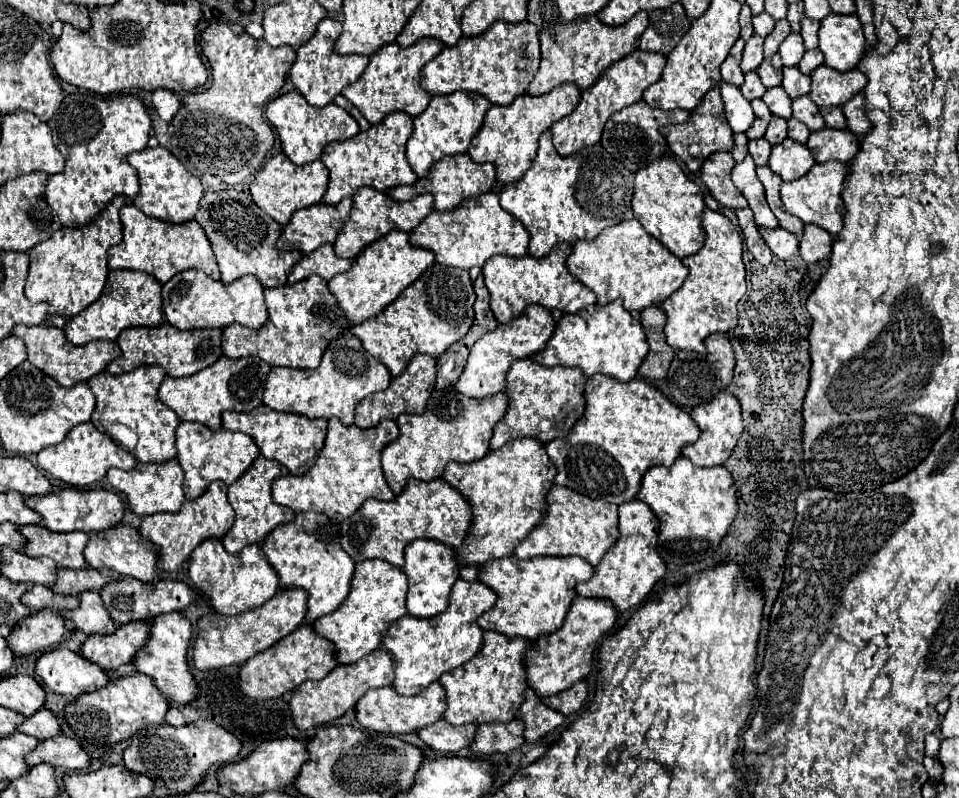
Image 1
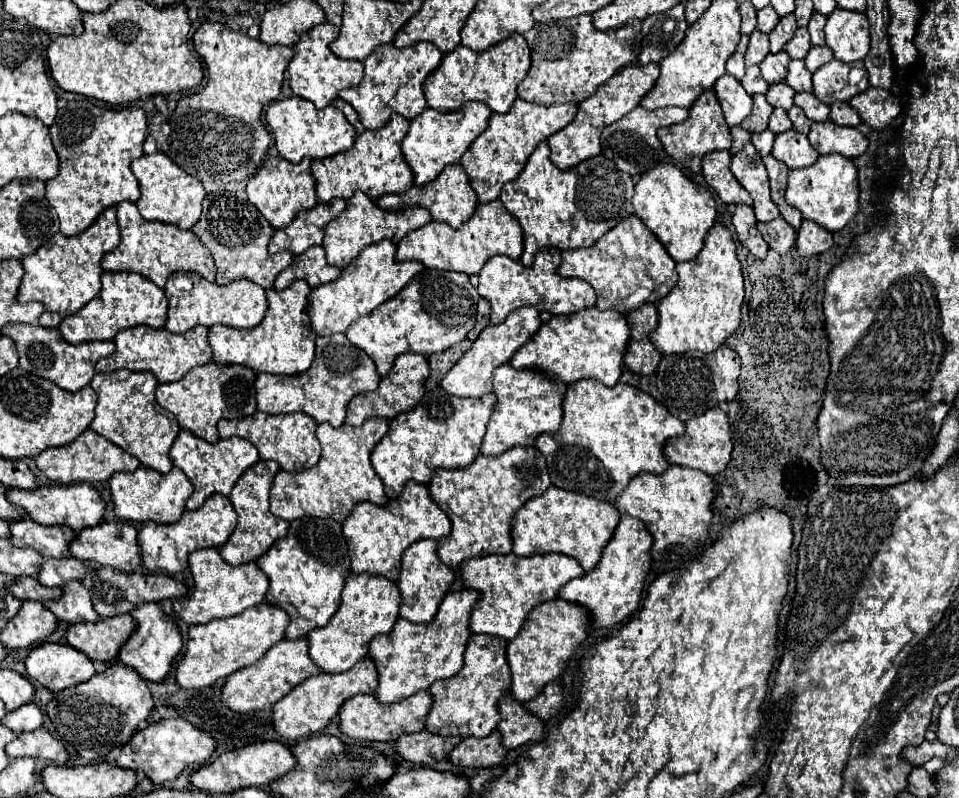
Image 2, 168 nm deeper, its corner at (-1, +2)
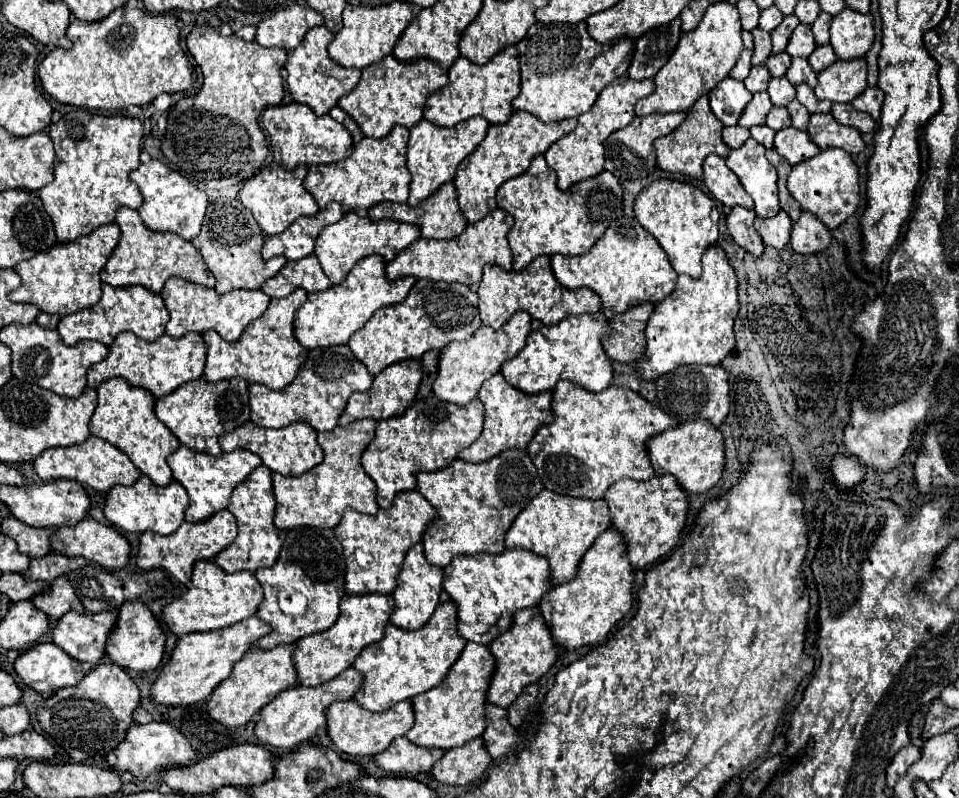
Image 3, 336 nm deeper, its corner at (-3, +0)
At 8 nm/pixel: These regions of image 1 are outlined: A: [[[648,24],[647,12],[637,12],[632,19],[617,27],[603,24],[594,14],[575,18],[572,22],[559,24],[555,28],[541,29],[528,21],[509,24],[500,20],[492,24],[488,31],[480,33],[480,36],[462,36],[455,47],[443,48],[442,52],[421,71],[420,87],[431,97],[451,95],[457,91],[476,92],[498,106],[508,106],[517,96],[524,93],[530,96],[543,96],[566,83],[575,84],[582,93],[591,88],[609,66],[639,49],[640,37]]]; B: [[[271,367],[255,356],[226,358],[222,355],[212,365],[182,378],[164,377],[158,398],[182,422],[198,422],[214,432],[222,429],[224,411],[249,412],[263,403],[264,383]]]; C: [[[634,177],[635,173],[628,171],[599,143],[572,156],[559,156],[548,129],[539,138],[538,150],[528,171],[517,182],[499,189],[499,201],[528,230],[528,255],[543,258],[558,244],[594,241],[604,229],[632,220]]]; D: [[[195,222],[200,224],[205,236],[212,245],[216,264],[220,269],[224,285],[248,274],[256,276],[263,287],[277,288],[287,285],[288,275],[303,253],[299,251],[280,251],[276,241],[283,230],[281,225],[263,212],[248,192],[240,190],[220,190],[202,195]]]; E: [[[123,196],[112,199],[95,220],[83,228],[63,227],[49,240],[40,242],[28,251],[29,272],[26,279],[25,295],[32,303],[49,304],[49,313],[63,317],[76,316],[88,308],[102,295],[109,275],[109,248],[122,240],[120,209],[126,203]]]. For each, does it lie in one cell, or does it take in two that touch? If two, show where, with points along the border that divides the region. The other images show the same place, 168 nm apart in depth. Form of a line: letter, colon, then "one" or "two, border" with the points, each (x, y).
A: two, border (539, 29), (537, 37), (539, 40), (540, 61), (536, 73), (525, 87), (525, 92)
B: one
C: one
D: one
E: one

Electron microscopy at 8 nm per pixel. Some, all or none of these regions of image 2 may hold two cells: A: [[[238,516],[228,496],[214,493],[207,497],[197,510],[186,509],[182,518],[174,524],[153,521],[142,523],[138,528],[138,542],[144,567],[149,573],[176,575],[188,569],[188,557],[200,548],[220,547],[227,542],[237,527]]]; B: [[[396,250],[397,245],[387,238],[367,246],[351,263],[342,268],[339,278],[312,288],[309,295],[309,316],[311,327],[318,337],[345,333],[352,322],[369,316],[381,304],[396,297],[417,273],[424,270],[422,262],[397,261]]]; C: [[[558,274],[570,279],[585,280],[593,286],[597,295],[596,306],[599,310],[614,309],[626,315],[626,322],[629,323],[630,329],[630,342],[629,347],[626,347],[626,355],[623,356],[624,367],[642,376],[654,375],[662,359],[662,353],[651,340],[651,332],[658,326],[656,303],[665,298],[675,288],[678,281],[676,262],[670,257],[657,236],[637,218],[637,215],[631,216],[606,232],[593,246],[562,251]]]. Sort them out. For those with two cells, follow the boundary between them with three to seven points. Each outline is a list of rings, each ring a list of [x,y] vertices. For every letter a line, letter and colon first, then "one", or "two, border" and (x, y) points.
A: one
B: one
C: two, border (655, 304), (645, 302), (625, 314)

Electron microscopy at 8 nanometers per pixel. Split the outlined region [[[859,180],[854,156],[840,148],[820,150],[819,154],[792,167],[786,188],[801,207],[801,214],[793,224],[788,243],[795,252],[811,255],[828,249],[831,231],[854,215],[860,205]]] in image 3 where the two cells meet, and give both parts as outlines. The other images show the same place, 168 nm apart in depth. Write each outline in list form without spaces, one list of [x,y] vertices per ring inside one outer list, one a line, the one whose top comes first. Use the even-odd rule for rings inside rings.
[[[835,148],[820,150],[819,154],[793,166],[786,188],[800,204],[801,211],[811,212],[832,231],[857,211],[860,205],[859,180],[860,174],[854,156]]]
[[[801,211],[793,224],[789,243],[791,248],[802,255],[822,253],[831,243],[831,231],[811,212]]]

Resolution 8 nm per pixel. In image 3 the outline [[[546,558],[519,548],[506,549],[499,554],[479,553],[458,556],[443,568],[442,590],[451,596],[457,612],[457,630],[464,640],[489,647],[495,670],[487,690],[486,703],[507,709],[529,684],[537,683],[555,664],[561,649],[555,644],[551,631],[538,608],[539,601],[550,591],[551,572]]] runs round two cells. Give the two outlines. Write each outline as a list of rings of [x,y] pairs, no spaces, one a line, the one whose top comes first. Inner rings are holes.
[[[519,548],[506,549],[499,554],[479,553],[466,556],[458,556],[443,568],[442,590],[451,596],[457,612],[457,630],[464,640],[484,644],[488,646],[498,639],[503,632],[514,623],[514,615],[524,608],[537,607],[539,601],[550,591],[551,572],[546,558],[538,556],[535,552]]]
[[[536,607],[524,608],[515,613],[511,627],[488,644],[488,647],[495,659],[495,670],[487,690],[486,703],[504,709],[520,696],[526,686],[537,683],[555,664],[561,652]]]

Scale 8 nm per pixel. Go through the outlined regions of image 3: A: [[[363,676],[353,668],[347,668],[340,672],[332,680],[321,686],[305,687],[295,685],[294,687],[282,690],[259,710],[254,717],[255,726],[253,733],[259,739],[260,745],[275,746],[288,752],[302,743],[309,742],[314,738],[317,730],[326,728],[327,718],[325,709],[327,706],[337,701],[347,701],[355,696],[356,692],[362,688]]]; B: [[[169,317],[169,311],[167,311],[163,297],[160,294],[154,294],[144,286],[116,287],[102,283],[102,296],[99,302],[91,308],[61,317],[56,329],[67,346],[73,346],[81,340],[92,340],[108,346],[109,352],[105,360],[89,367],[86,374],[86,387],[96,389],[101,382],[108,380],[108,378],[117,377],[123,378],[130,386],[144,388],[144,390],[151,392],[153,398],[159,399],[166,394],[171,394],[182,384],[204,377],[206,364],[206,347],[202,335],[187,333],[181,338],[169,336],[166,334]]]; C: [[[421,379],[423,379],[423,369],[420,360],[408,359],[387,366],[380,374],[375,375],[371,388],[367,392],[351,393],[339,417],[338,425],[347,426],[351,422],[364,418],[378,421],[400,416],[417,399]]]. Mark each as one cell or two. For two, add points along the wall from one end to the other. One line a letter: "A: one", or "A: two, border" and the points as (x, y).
A: one
B: two, border (165, 333), (153, 341), (146, 341), (132, 331), (122, 331), (108, 347)
C: one

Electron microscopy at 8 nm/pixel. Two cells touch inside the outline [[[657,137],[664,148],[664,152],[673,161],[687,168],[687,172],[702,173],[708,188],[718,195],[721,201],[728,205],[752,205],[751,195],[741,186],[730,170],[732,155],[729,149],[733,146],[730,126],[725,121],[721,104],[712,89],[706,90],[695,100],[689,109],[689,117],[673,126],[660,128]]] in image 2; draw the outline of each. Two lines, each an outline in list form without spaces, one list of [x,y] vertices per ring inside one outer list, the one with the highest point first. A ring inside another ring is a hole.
[[[712,89],[706,90],[695,100],[693,107],[689,109],[689,117],[673,126],[660,128],[657,137],[664,148],[664,152],[673,161],[680,163],[687,168],[687,172],[700,173],[701,161],[705,154],[717,150],[729,150],[733,146],[733,136],[731,136],[730,126],[725,121],[721,104],[717,100],[717,95]]]
[[[717,150],[705,154],[701,171],[708,188],[728,205],[752,205],[751,195],[741,186],[730,170],[732,155],[729,150]]]

